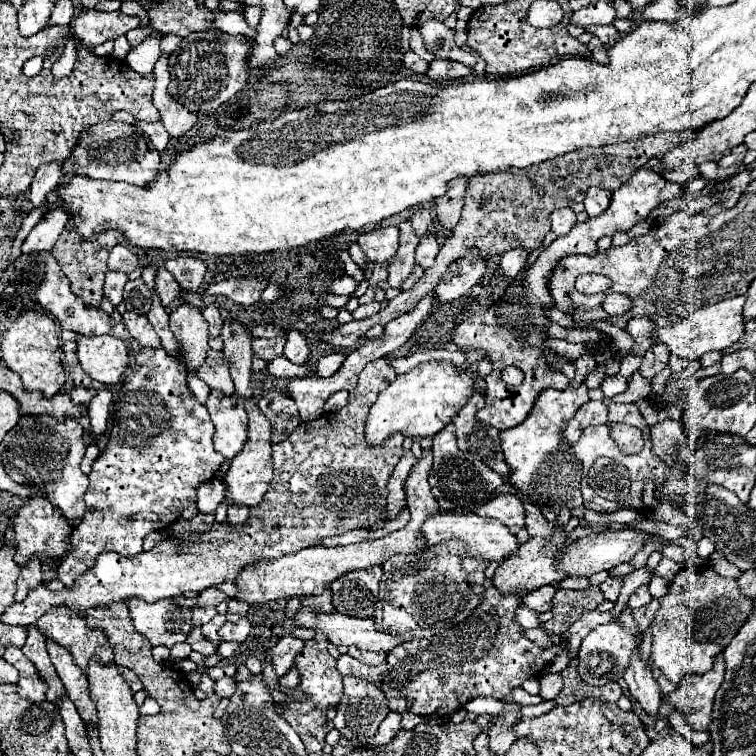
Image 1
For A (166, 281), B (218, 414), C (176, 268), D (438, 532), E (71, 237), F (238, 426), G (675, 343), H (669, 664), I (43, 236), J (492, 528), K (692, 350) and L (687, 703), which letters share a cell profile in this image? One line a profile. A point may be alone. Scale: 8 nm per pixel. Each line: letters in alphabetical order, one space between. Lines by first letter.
A
B F
C
D J
E
G K
H
I
L

